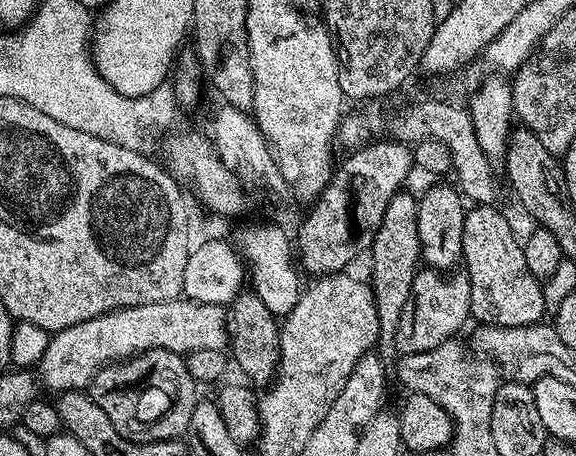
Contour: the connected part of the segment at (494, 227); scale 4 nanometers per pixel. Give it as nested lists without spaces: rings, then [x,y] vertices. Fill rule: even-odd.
[[[478,204],[470,207],[465,214],[463,222],[463,250],[461,258],[464,271],[469,274],[471,282],[471,310],[470,317],[478,325],[490,324],[500,328],[510,328],[511,326],[531,326],[542,323],[546,319],[547,307],[544,302],[544,290],[542,281],[527,270],[527,258],[522,241],[517,240],[513,233],[513,228],[509,225],[509,220],[500,212],[500,207],[492,204]]]

